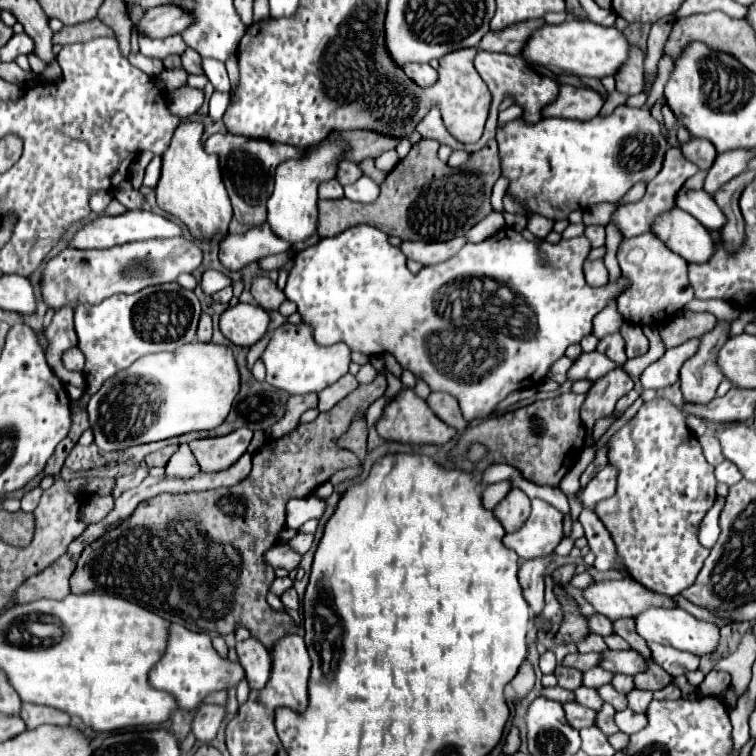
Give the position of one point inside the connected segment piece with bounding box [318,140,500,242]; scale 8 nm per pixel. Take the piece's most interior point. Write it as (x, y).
(421, 191)

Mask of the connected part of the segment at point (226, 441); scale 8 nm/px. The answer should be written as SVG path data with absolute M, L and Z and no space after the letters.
M238 428L236 432L230 432L226 436L192 440L190 450L204 472L220 472L224 468L230 468L246 452L250 440L252 430Z

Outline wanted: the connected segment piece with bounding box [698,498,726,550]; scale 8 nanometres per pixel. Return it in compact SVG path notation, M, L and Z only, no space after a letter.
M716 498L714 506L708 510L708 514L704 516L704 520L700 522L700 528L698 528L698 538L700 538L700 544L704 548L712 548L720 536L720 526L718 526L718 518L720 518L720 512L724 508L724 498Z

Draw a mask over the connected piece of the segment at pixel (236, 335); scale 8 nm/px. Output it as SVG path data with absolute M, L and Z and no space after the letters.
M238 302L220 316L220 332L236 346L254 346L264 338L270 316L264 308Z

